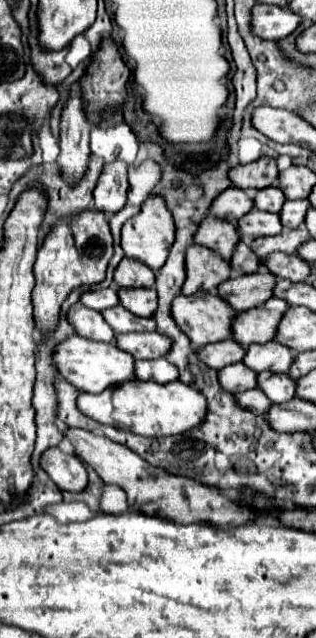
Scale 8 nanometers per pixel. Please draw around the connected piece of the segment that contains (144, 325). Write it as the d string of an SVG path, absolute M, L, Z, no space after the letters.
M115 305L109 307L105 311L101 311L103 319L113 327L115 333L129 333L129 331L155 331L155 323L153 319L145 319L145 317L137 317L129 311L125 311L125 307Z

